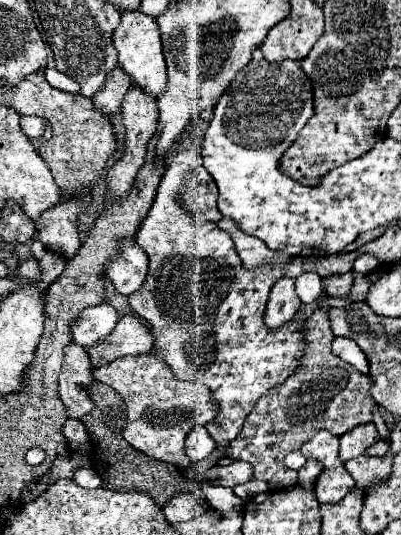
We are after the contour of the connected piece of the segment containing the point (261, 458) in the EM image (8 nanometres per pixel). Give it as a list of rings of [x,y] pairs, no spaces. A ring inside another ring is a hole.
[[[329,297],[319,309],[315,309],[305,323],[303,339],[307,341],[307,353],[303,355],[299,369],[295,369],[285,383],[267,393],[267,397],[261,397],[259,405],[249,413],[241,433],[225,447],[227,457],[251,463],[255,479],[293,485],[297,481],[297,471],[287,469],[283,463],[283,457],[289,451],[301,449],[301,445],[311,441],[311,437],[321,429],[341,437],[357,425],[373,423],[375,399],[371,397],[371,377],[359,373],[353,365],[347,365],[331,351],[335,335],[329,325],[329,309],[347,307],[349,303],[349,297]]]

